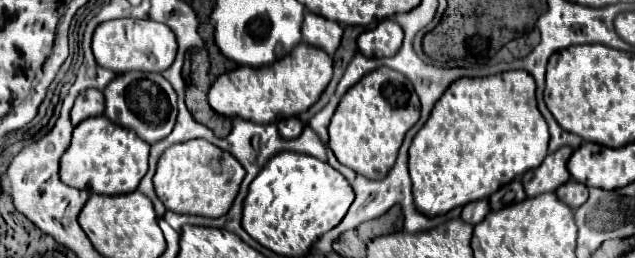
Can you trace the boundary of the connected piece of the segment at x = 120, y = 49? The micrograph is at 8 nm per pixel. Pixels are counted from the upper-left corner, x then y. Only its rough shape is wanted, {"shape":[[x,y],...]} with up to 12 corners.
{"shape":[[119,18],[93,32],[95,60],[163,72],[177,42],[165,24]]}

